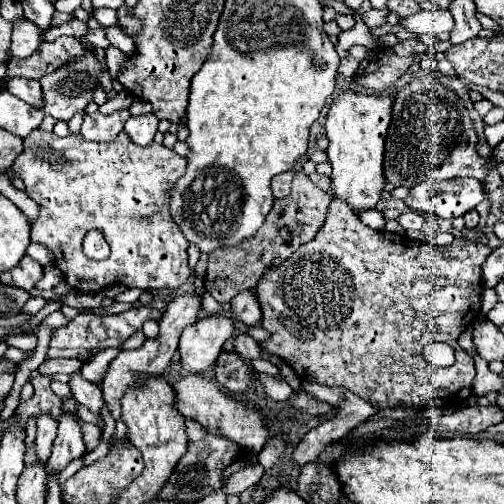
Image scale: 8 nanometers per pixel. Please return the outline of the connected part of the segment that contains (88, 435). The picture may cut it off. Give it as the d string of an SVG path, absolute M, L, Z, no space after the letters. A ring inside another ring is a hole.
M81 421L81 431L83 431L83 441L85 441L87 451L93 451L93 449L99 445L99 439L101 439L101 429L97 429L95 425L89 425L89 423Z

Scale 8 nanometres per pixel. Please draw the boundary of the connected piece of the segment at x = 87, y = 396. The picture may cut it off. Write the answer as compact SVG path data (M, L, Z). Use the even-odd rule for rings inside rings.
M75 371L69 375L69 387L71 387L71 393L77 397L79 403L83 403L87 409L93 409L95 413L99 413L99 409L103 405L99 385L87 381L79 371Z

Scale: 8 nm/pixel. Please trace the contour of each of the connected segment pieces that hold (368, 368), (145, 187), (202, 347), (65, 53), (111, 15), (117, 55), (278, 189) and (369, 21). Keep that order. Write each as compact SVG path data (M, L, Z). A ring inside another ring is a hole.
M333 197L331 205L329 205L329 213L327 213L327 223L321 227L321 231L315 235L315 239L309 241L307 245L301 245L293 253L293 257L289 261L285 261L285 265L279 267L279 279L275 279L277 269L269 269L265 273L265 277L259 281L259 285L255 287L257 299L261 301L261 311L263 311L263 329L271 333L271 337L265 339L265 341L259 341L259 345L267 353L277 355L285 363L289 363L293 367L293 371L299 375L299 379L305 381L305 383L319 383L319 385L329 385L329 387L341 385L341 387L349 389L351 393L359 395L361 399L365 399L369 403L383 405L383 407L405 403L405 405L417 405L419 409L423 409L423 407L431 407L431 405L443 407L449 401L451 401L453 407L457 407L457 405L465 403L465 399L471 397L471 383L473 383L473 377L475 377L473 359L469 355L465 355L465 351L459 347L457 337L479 315L479 301L481 301L481 293L483 293L479 277L481 277L481 265L483 265L483 261L487 259L489 253L491 253L491 249L485 243L463 239L463 237L455 239L449 247L437 247L437 245L431 245L431 243L425 243L425 241L413 241L405 235L375 231L375 229L363 225L357 219L357 215L355 215L355 211L349 203ZM433 341L447 343L455 349L455 365L443 369L443 367L437 367L437 365L425 361L423 349Z
M35 129L35 131L31 131L29 137L23 139L23 151L15 159L15 163L11 165L11 171L13 171L15 177L23 179L25 193L35 203L39 203L39 217L33 221L33 227L31 227L31 241L47 247L53 253L55 267L59 267L59 271L65 275L65 281L73 289L83 291L83 293L97 293L97 291L101 291L101 289L105 289L109 285L125 285L125 287L141 287L141 289L165 289L165 287L177 289L189 279L189 275L191 275L189 265L187 265L187 247L189 247L189 243L185 241L185 237L181 237L181 231L177 229L177 225L173 225L173 219L169 217L169 197L165 197L165 193L175 185L177 177L181 177L181 173L185 173L185 157L177 155L173 149L167 149L161 143L155 143L155 141L151 145L147 145L147 147L139 147L133 141L129 141L129 137L123 131L109 143L95 143L95 141L85 141L81 137L81 133L79 135L69 135L69 137L57 137L51 131ZM89 229L101 229L103 231L103 235L105 235L105 239L107 239L107 243L111 247L109 259L93 261L93 259L85 257L85 253L81 249L81 241L83 241L83 237L85 237L85 233Z
M225 313L207 315L185 327L179 341L183 367L191 373L207 371L221 353L223 343L233 335L233 329L235 321Z
M59 37L51 43L43 43L29 59L13 57L13 61L9 61L7 73L1 79L1 89L7 89L7 81L13 77L39 81L45 73L53 73L59 67L69 65L73 59L81 59L85 53L87 49L81 45L81 41L73 37Z
M95 9L95 11L93 11L93 17L95 17L103 27L117 25L117 13L111 11L111 9Z
M109 45L109 47L105 49L105 55L107 55L105 61L107 61L107 65L109 65L109 73L111 73L113 80L117 80L119 69L121 69L121 65L123 65L123 61L125 61L125 53L123 53L121 49Z
M293 173L277 175L277 177L271 181L273 195L275 195L275 197L287 197L287 195L291 193L291 181L293 181Z
M369 9L366 13L362 15L363 22L371 29L371 27L379 27L387 21L387 13L385 9Z

